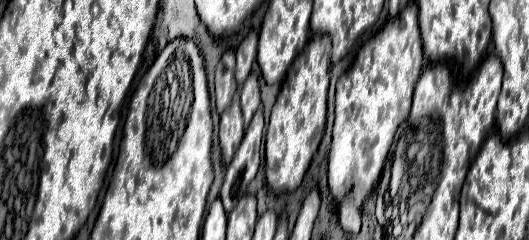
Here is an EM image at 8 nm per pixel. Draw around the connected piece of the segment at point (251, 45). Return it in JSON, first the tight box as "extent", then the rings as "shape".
{"extent":[235,30,257,86],"shape":[[[249,30],[249,34],[243,38],[243,42],[235,50],[235,56],[237,56],[235,78],[237,78],[239,86],[245,82],[245,76],[249,76],[253,60],[255,60],[255,54],[257,54],[257,34],[253,30]]]}

